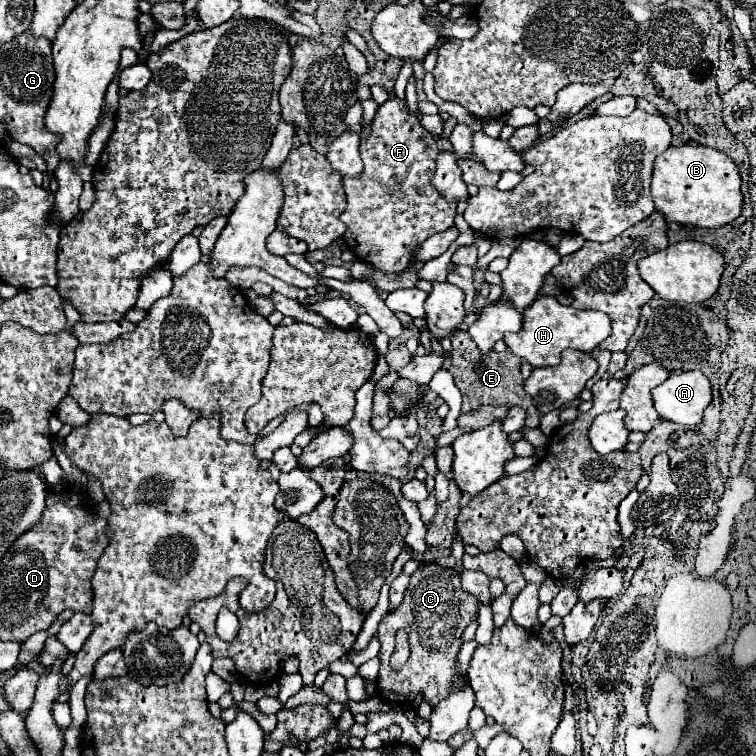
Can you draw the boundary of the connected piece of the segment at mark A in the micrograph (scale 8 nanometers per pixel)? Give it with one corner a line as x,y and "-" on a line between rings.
673,371
665,383
653,389
653,403
663,419
695,427
703,421
703,411
711,403
711,383
699,371

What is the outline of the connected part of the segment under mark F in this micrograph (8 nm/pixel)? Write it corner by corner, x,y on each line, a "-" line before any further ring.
389,97
377,109
371,123
371,133
361,141
361,161
365,165
363,173
359,177
343,177
347,193
347,209
341,215
343,223
347,225
343,241
357,259
373,265
383,273
405,271
413,259
415,249
419,249
419,245
427,237
453,225
453,219
457,215
457,201
443,201
443,195
431,185
437,155
439,147
435,143
435,137
419,125
417,115
409,113
403,99

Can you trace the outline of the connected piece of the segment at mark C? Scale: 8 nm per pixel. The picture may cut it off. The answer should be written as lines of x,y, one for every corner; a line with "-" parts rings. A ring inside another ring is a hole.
437,561
421,563
419,569
411,575
411,583
407,587
403,603
395,611
387,613
377,627
377,637
381,643
377,655
381,661
379,677
375,683
377,695
391,705
399,705
413,701
421,693
423,699
435,707
449,693
465,687
467,683
451,685
455,677
453,667
461,649
461,635
465,627
477,619
477,611
479,601
475,601
475,597
471,597
471,593
463,591
461,587
461,571
441,567
-
397,629
405,629
409,633
411,655
399,671
393,671
389,659
395,649
394,637

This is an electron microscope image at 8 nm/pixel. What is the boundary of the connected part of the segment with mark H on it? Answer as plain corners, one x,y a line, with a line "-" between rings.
539,297
533,301
531,307
525,309
523,329
519,333
507,333
505,343
507,347
533,367
547,367
557,365
559,355
563,349
579,349
591,353
611,335
611,319
599,311
581,311
575,307
565,307
557,303
555,297

